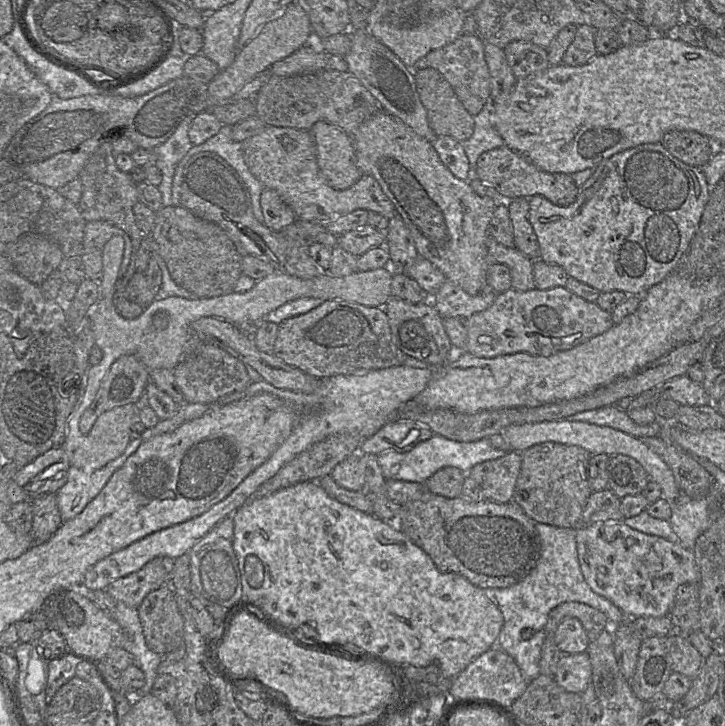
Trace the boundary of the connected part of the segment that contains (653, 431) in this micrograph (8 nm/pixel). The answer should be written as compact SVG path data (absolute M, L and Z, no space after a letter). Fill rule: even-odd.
M614 405L582 411L569 416L567 420L611 427L637 438L658 436L661 429L661 422L666 421L659 420L656 417L656 421L651 424L638 425L631 420L625 409Z

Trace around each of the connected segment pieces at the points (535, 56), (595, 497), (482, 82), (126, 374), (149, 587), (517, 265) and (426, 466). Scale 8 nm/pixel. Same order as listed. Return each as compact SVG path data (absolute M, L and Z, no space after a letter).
M512 41L505 46L504 52L516 79L542 72L550 66L547 49L529 41Z
M610 489L592 492L582 514L582 524L623 521L621 499Z
M461 34L454 42L419 59L413 71L434 68L449 82L465 109L472 115L477 115L487 99L491 97L491 82L489 67L485 58L485 42L478 34Z
M133 354L120 356L109 368L90 406L82 414L79 428L88 434L104 412L131 403L144 403L150 371Z
M168 556L155 557L140 570L110 583L106 590L117 602L138 608L150 592L170 584L174 560Z
M493 238L487 240L487 264L501 263L510 269L511 287L519 291L536 288L533 279L533 260L516 247L506 247Z
M434 435L408 452L399 453L387 450L377 455L377 460L386 480L425 484L435 472L442 468L456 467L462 472L468 473L476 464L500 458L506 453L503 450L494 448L488 438L472 442L458 442L440 435Z

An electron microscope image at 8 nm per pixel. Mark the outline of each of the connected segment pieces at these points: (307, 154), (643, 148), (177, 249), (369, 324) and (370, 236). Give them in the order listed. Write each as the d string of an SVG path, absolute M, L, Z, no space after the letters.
M266 125L258 134L242 142L244 160L251 173L264 188L275 190L294 211L297 219L323 221L351 213L356 209L377 212L388 219L398 214L377 180L366 174L351 187L336 190L323 178L316 156L316 147L309 130Z
M646 143L646 144L641 144L641 145L626 149L624 151L615 153L611 157L602 161L596 168L594 168L592 175L587 179L587 181L585 181L585 183L579 187L579 192L578 192L576 200L568 206L559 206L559 205L553 204L547 198L540 196L540 195L534 195L532 197L525 197L525 198L528 198L528 200L529 200L528 220L530 222L530 224L532 225L533 230L534 230L535 235L538 240L539 259L541 259L549 264L557 264L557 265L561 266L565 270L565 272L567 273L568 276L575 278L578 281L583 282L585 284L597 289L600 292L622 291L622 292L628 294L629 296L642 296L649 288L658 284L664 278L666 278L669 274L676 271L678 264L680 263L684 253L688 249L690 241L698 228L698 225L699 225L699 222L701 219L701 215L702 215L704 207L708 201L708 197L709 197L708 184L707 184L704 174L702 173L702 171L700 170L699 167L690 166L690 165L683 163L679 159L672 156L660 143Z
M182 206L162 207L155 213L151 239L172 280L198 298L212 298L233 291L242 275L242 256L224 230L198 218Z
M345 300L324 301L305 314L282 321L272 354L318 379L400 366L407 356L392 340L389 318L383 307Z
M366 224L339 235L338 246L353 255L360 256L372 248L385 245L386 240L387 231L380 231Z

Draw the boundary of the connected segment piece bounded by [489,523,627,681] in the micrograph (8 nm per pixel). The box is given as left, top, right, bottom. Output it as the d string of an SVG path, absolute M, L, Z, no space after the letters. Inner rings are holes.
M535 523L535 527L540 538L541 553L534 569L517 584L489 590L489 595L503 615L503 626L496 646L514 659L526 681L532 681L541 674L540 657L546 639L545 626L551 611L557 606L566 602L586 604L604 613L611 626L618 625L627 618L617 606L595 593L586 582L580 569L574 528L542 523ZM523 629L533 629L536 633L525 640L522 637Z

